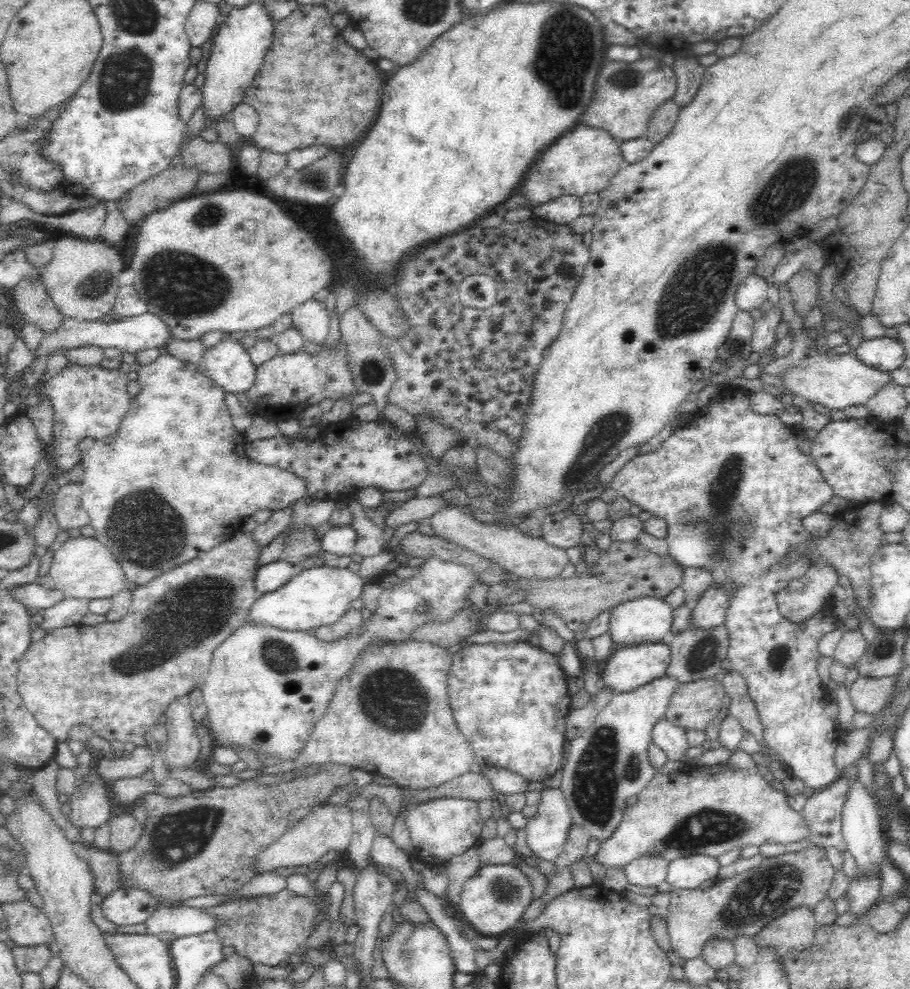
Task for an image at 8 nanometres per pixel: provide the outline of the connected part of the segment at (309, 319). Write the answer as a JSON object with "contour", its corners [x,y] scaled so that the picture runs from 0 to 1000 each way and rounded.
{"contour":[[[344,301],[324,309],[318,316],[321,331],[330,335],[335,345],[355,348],[362,333],[367,330],[357,308]]]}

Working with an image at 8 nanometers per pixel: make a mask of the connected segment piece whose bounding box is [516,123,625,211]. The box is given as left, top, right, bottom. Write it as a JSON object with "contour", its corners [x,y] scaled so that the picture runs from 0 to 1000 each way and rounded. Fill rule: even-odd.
{"contour":[[[635,124],[593,155],[567,195],[581,203],[584,213],[618,197],[658,196],[687,167],[681,147],[668,132]]]}

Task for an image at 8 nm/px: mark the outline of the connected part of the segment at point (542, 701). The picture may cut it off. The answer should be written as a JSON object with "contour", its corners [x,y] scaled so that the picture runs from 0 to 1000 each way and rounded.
{"contour":[[[578,647],[576,649],[563,649],[560,651],[520,651],[512,653],[505,659],[497,662],[497,674],[495,674],[491,685],[492,692],[492,712],[497,715],[497,722],[501,727],[501,732],[505,740],[512,745],[515,754],[520,757],[523,765],[530,765],[537,775],[545,775],[567,781],[576,786],[580,791],[596,791],[604,787],[611,779],[616,777],[619,757],[621,751],[621,726],[627,717],[627,704],[623,696],[623,685],[620,677],[612,670],[611,663],[598,659],[595,656],[582,653]]]}

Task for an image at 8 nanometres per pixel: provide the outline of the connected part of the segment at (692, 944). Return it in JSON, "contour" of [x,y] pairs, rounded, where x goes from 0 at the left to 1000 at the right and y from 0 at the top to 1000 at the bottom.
{"contour":[[[895,854],[893,857],[884,857],[879,861],[843,868],[832,877],[809,883],[802,888],[788,889],[785,895],[776,900],[741,898],[736,902],[735,918],[731,921],[737,961],[741,961],[749,972],[765,969],[770,967],[774,954],[782,948],[797,948],[804,951],[809,946],[829,947],[851,928],[855,928],[857,924],[870,918],[886,916],[893,921],[900,912],[909,907],[916,881],[918,878],[910,870],[908,856]]]}

